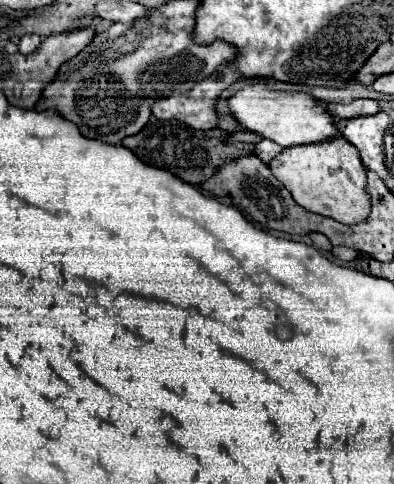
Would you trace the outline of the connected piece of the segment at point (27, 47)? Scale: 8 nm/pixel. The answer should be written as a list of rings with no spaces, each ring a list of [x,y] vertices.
[[[23,36],[21,42],[19,42],[19,52],[21,54],[31,54],[39,44],[41,44],[39,36]]]

